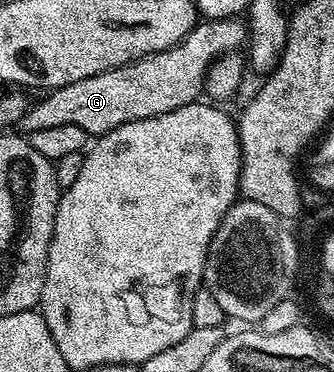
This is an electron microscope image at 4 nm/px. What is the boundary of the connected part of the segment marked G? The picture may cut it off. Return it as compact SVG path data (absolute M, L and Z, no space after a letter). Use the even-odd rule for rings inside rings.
M238 17L222 18L216 22L200 21L173 48L165 48L97 76L89 76L89 80L77 80L77 84L65 84L56 90L46 91L40 102L32 101L28 105L27 114L19 121L18 129L29 136L33 132L41 132L41 128L77 124L77 128L85 128L89 136L102 136L113 128L121 128L121 124L185 108L185 104L200 101L204 93L203 81L212 62L224 52L238 51L238 46L242 47L247 41L248 23Z

